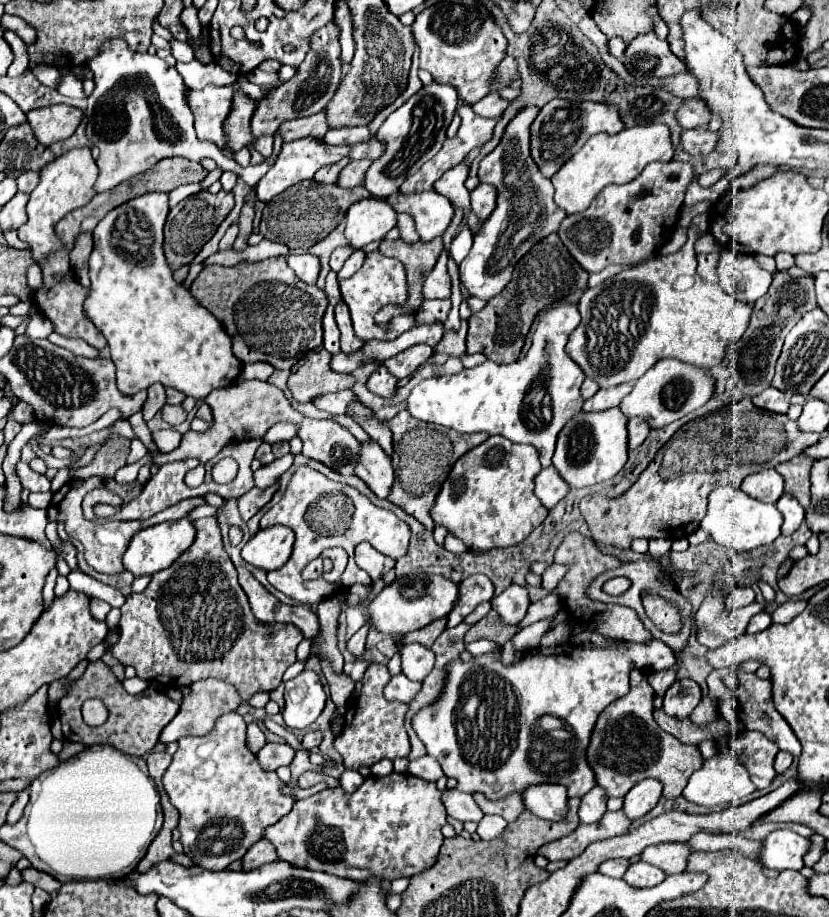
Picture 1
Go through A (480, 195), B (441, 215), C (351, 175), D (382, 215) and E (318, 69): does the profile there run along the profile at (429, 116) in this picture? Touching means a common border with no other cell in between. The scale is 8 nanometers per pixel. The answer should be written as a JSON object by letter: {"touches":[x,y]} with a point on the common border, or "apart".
{"A":"apart","B":{"touches":[392,194]},"C":{"touches":[366,171]},"D":{"touches":[378,197]},"E":"apart"}

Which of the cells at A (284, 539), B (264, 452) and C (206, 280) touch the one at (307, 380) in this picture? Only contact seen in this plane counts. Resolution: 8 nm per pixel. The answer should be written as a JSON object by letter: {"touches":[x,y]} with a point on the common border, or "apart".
{"A":"apart","B":"apart","C":{"touches":[315,348]}}

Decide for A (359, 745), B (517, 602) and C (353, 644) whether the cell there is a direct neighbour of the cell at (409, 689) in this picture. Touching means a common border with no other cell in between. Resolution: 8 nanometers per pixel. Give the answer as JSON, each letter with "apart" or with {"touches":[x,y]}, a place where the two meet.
{"A":{"touches":[387,698]},"B":"apart","C":"apart"}

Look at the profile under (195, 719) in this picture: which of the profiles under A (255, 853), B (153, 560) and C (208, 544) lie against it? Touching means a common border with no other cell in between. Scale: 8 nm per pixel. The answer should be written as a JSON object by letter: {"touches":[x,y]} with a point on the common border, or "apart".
{"A":"apart","B":"apart","C":{"touches":[222,680]}}

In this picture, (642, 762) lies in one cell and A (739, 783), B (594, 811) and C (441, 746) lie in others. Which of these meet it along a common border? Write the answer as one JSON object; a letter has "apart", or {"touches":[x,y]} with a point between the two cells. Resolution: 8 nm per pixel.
{"A":{"touches":[689,776]},"B":{"touches":[603,789]},"C":{"touches":[608,705]}}

